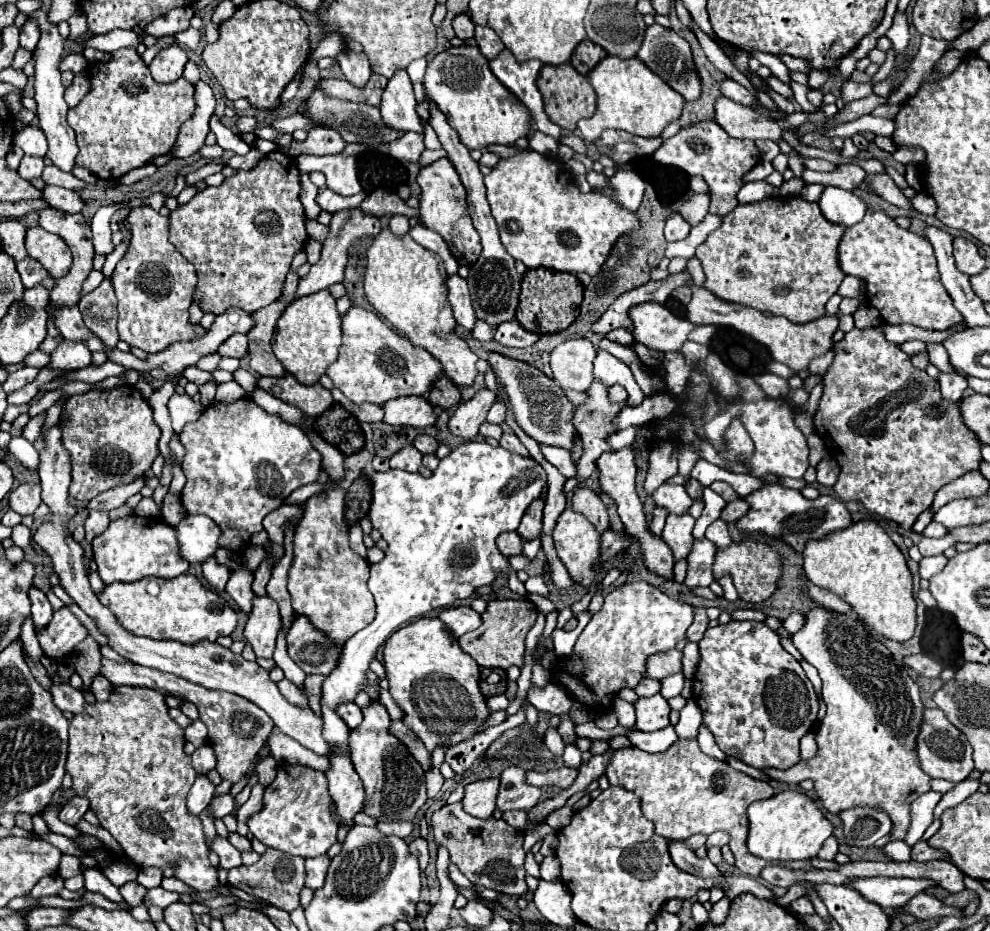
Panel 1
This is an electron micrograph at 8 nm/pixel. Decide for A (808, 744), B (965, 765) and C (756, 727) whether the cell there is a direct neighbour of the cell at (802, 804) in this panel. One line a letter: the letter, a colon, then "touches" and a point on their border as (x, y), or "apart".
A: apart
B: apart
C: apart

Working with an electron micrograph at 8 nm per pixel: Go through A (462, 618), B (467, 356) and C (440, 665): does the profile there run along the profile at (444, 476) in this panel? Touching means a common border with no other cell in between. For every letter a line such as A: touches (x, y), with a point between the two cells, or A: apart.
A: touches (451, 606)
B: apart
C: touches (403, 626)

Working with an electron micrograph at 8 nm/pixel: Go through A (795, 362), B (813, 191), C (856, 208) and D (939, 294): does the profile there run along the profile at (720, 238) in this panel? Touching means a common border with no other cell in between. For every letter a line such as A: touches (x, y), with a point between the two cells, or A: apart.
A: touches (759, 310)
B: touches (808, 200)
C: touches (827, 218)
D: touches (837, 252)

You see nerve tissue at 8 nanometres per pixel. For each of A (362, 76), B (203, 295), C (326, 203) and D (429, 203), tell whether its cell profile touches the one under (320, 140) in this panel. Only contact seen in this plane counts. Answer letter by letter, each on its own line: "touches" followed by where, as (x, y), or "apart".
A: apart
B: touches (288, 154)
C: apart
D: apart

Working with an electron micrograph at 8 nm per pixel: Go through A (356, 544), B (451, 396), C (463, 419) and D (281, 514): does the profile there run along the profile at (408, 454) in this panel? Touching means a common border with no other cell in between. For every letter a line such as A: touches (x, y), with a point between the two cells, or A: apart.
A: apart
B: apart
C: apart
D: apart

